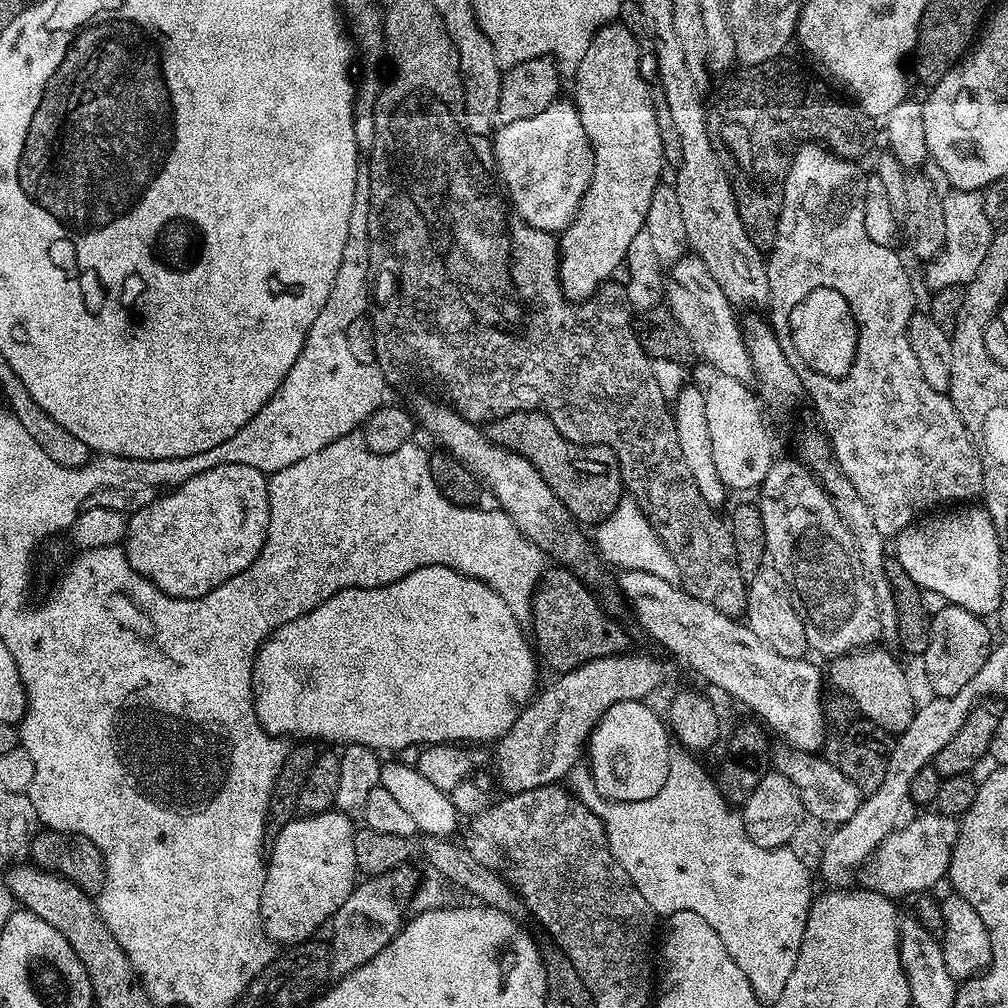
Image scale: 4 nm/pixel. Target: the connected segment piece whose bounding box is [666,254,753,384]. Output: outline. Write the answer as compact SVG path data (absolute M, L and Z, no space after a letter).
M684 254L671 265L671 278L666 284L666 307L678 318L678 326L686 330L693 349L704 355L713 373L726 378L738 378L748 384L753 379L750 354L746 350L741 321L736 320L734 305L722 294L722 286L710 278L703 262L694 254Z

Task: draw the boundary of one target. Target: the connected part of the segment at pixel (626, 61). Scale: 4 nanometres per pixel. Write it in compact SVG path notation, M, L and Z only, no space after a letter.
M621 22L607 24L597 32L590 42L590 50L576 68L576 97L574 103L582 118L582 128L592 143L594 150L594 174L579 210L572 223L559 233L560 267L558 275L560 288L569 300L587 300L602 284L613 279L616 271L621 271L627 261L630 242L644 230L646 210L654 198L654 190L662 183L660 171L664 168L664 140L660 137L660 124L652 109L652 96L648 84L640 73L640 44L636 36Z

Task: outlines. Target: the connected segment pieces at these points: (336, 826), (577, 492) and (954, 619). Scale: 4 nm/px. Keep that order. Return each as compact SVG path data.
M335 810L302 816L283 826L264 870L260 918L268 939L280 946L295 946L313 939L358 883L353 817Z
M507 412L502 418L483 425L482 431L494 443L509 448L511 452L522 454L522 458L531 462L540 471L550 490L554 490L554 494L564 503L569 517L577 525L599 526L620 505L625 495L624 480L620 476L620 463L607 444L585 446L570 442L544 412Z
M947 604L931 617L930 642L926 646L922 663L929 675L930 686L936 696L953 696L982 670L982 662L986 662L994 639L981 617L975 616L957 604Z

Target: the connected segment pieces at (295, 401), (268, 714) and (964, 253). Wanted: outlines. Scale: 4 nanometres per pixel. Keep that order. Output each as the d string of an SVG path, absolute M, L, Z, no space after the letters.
M361 170L356 179L356 189L354 190L354 206L350 210L350 230L346 234L346 246L342 250L342 262L338 266L338 274L334 278L334 286L330 290L330 298L326 298L326 306L322 306L322 314L318 314L318 318L314 318L314 326L310 326L306 342L302 346L302 350L298 354L298 358L294 362L294 366L290 366L290 370L286 374L286 378L282 382L282 386L278 386L278 390L266 402L266 406L262 406L262 410L258 410L258 414L254 414L254 418L250 418L250 422L246 426L242 426L242 430L238 430L238 434L234 434L234 438L226 438L226 442L222 442L218 446L214 446L214 450L206 450L202 454L190 454L186 457L186 467L180 471L179 479L181 481L194 478L194 474L202 474L206 470L214 470L214 466L226 466L227 464L241 464L242 466L254 466L259 472L271 474L278 470L286 470L286 466L294 466L294 462L302 462L302 458L308 457L309 454L318 454L326 446L330 446L330 442L334 442L343 436L349 436L357 431L363 425L365 420L370 419L373 414L380 409L385 403L384 388L386 389L386 381L379 363L373 362L367 364L358 358L354 358L353 352L350 350L350 342L348 341L348 327L350 322L361 319L369 311L370 308L370 178L367 171Z
M435 564L435 565L434 565L434 566L430 566L430 567L429 567L429 568L419 568L419 569L418 569L418 570L414 570L414 571L413 571L413 572L411 572L411 573L410 573L410 574L406 574L406 578L402 578L402 579L401 579L401 580L396 580L396 581L395 581L395 582L393 582L393 584L387 584L387 585L386 585L386 586L378 586L378 587L377 587L377 588L347 588L347 589L346 589L346 590L342 590L342 591L341 591L341 592L339 592L339 593L338 593L338 594L334 594L334 595L333 595L333 596L331 596L331 597L330 597L330 598L326 598L326 602L322 602L322 603L321 603L321 604L319 604L319 606L318 606L318 607L317 607L317 608L315 608L315 609L314 609L314 610L310 610L310 611L309 611L309 612L308 612L308 613L307 613L307 614L306 614L306 615L304 615L304 616L299 616L299 617L298 617L298 618L294 618L294 619L293 619L293 620L291 620L291 621L290 621L290 622L286 622L286 623L285 623L285 624L283 624L283 626L281 626L281 627L280 627L280 628L276 628L276 629L274 629L274 630L273 630L273 632L272 632L272 634L271 634L271 636L269 636L269 637L268 637L268 639L267 639L267 640L265 640L265 641L264 641L264 643L263 643L263 644L261 644L261 646L260 646L260 649L258 649L258 650L257 650L257 652L256 652L256 666L255 666L255 668L253 668L253 669L252 669L252 690L253 690L253 693L254 693L254 699L255 699L255 701L256 701L256 717L257 717L257 718L258 718L258 722L259 722L259 723L260 723L260 724L261 724L261 725L262 725L262 727L264 727L264 728L265 728L265 730L267 730L267 731L268 731L268 732L269 732L269 734L271 734L271 735L272 735L272 736L279 736L279 737L281 737L281 738L289 738L289 737L288 737L288 736L300 736L300 737L296 737L296 738L303 738L303 739L304 739L304 740L305 740L305 741L308 741L308 742L316 742L316 741L318 741L318 740L317 740L317 739L320 739L320 740L329 740L329 742L330 742L330 743L332 743L332 744L340 744L340 745L339 745L339 746L347 746L347 745L349 745L349 744L361 744L361 745L362 745L362 746L366 746L366 747L367 747L367 748L375 748L375 749L377 749L377 750L379 750L379 751L380 751L380 752L381 752L381 753L384 753L384 752L390 752L390 753L388 753L388 754L396 754L396 753L397 753L397 752L398 752L398 751L399 751L399 749L400 749L400 748L404 748L404 747L406 747L406 746L414 746L414 745L419 745L419 746L427 746L427 745L430 745L430 744L455 744L455 743L457 743L457 742L468 742L468 741L464 741L464 740L491 740L491 742L496 742L496 741L498 741L498 740L500 740L500 738L501 738L501 737L503 737L503 736L505 736L505 734L506 734L506 733L507 733L507 732L508 732L508 731L510 731L510 729L511 729L511 727L512 727L512 726L514 726L514 724L515 724L515 720L516 720L516 718L517 718L517 716L518 716L518 715L519 715L519 713L520 713L520 711L521 711L521 709L522 709L522 708L524 708L524 706L525 706L525 705L526 705L526 704L528 704L528 702L529 702L529 701L530 701L530 700L532 700L532 699L533 699L533 696L534 696L534 693L535 693L535 692L536 692L536 691L537 691L537 688L538 688L538 686L536 686L536 664L537 664L537 665L538 665L538 656L537 656L537 653L536 653L536 652L535 652L535 651L534 651L534 648L533 648L533 645L532 645L532 644L531 644L531 643L530 643L530 640L529 640L529 637L528 637L528 636L527 636L527 635L526 635L526 632L525 632L525 629L524 629L524 632L523 632L523 630L522 630L522 629L520 629L520 628L523 628L523 627L522 627L522 622L521 622L521 620L519 620L519 619L518 619L518 618L514 618L514 614L513 614L513 613L512 613L512 611L511 611L511 610L510 610L510 606L506 606L506 602L505 602L505 601L504 601L504 600L503 600L503 599L502 599L502 597L501 597L501 596L500 596L500 595L499 595L499 594L498 594L498 593L496 593L496 592L495 592L495 591L494 591L494 590L490 590L490 586L486 586L486 585L485 585L485 584L483 584L483 583L482 583L482 582L481 582L481 581L480 581L480 580L475 580L475 579L474 579L474 578L470 578L470 577L469 577L469 576L464 576L464 575L462 575L462 574L461 574L461 572L456 572L456 571L455 571L455 570L453 570L453 568L444 568L444 567L442 567L442 565L441 565L441 564Z
M949 191L949 196L943 197L944 217L946 218L946 242L944 251L935 262L929 263L924 272L928 279L929 289L954 288L967 286L978 274L978 266L982 266L982 258L986 258L986 250L994 235L994 225L986 218L984 197L979 191L961 192Z

